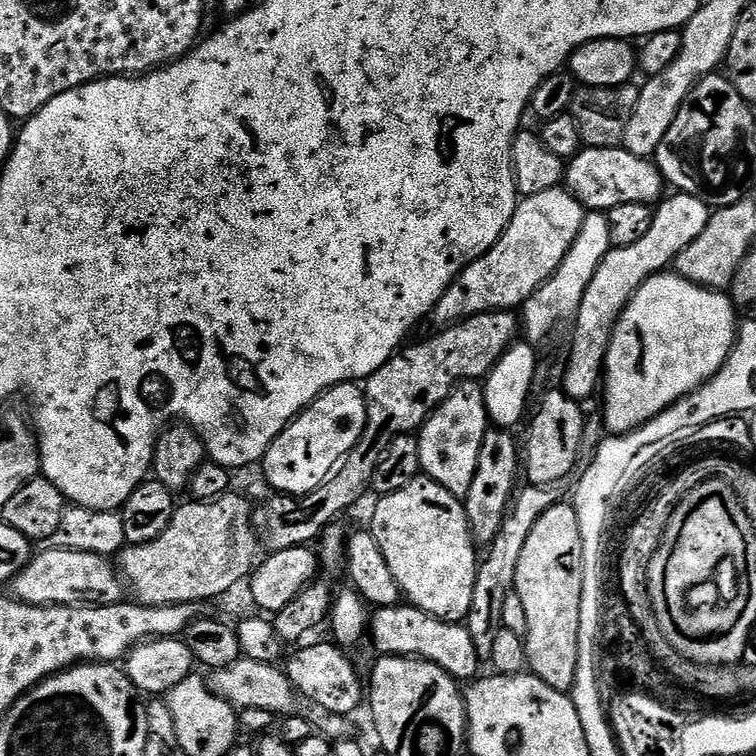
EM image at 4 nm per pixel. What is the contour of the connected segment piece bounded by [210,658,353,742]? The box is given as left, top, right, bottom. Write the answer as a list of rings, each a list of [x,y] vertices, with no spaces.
[[[241,658],[230,662],[230,666],[215,669],[210,676],[212,691],[217,692],[226,703],[237,710],[253,707],[257,710],[275,713],[280,718],[285,716],[306,718],[306,722],[310,722],[319,735],[326,736],[333,742],[353,735],[351,724],[353,721],[349,717],[334,714],[326,710],[326,706],[318,706],[313,700],[306,699],[292,685],[283,667],[275,668],[274,665],[267,664],[266,661],[260,659]]]

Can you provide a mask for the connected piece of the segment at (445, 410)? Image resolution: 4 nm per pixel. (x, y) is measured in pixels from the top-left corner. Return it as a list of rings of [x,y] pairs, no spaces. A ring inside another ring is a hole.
[[[461,380],[418,429],[421,473],[427,479],[438,482],[446,490],[450,490],[450,494],[464,497],[470,490],[470,482],[474,482],[478,450],[482,450],[482,438],[487,434],[489,427],[483,383]]]

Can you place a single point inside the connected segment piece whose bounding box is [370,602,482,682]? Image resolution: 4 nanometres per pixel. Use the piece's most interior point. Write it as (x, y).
(400, 630)

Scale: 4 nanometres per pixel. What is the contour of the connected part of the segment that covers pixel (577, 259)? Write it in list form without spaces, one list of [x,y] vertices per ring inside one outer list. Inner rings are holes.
[[[585,215],[584,225],[578,238],[574,246],[570,246],[566,258],[560,263],[556,273],[522,305],[522,328],[523,331],[524,328],[528,331],[529,341],[537,342],[536,340],[546,339],[555,330],[556,324],[567,325],[575,317],[576,311],[580,309],[582,294],[586,286],[590,286],[590,278],[594,278],[594,270],[598,270],[598,262],[606,258],[611,247],[612,239],[607,215]]]

